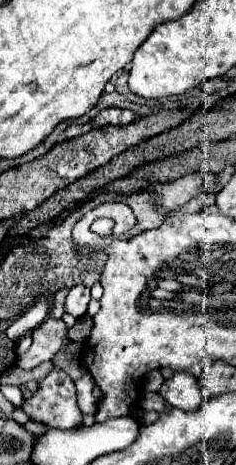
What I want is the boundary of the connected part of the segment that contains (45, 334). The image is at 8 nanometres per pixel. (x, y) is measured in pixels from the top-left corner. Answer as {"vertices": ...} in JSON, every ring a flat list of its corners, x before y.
{"vertices":[[44,320,32,332,32,346,18,356,16,366,24,370,32,370,42,362,52,360,52,356,60,350,66,340,66,324,62,320]]}

